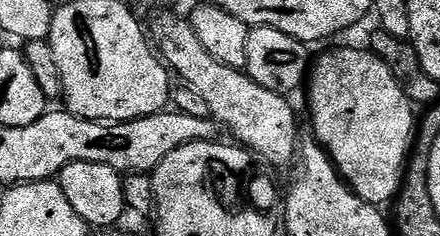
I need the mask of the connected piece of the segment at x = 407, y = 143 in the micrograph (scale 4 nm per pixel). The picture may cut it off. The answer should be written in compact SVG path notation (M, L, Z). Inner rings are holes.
M341 48L338 52L329 52L326 56L316 57L307 76L309 88L309 116L313 119L313 132L318 144L328 152L341 174L342 180L353 189L360 200L366 200L374 206L396 197L403 179L403 169L415 140L414 105L405 97L405 91L395 82L391 70L372 51L360 52L357 48Z

